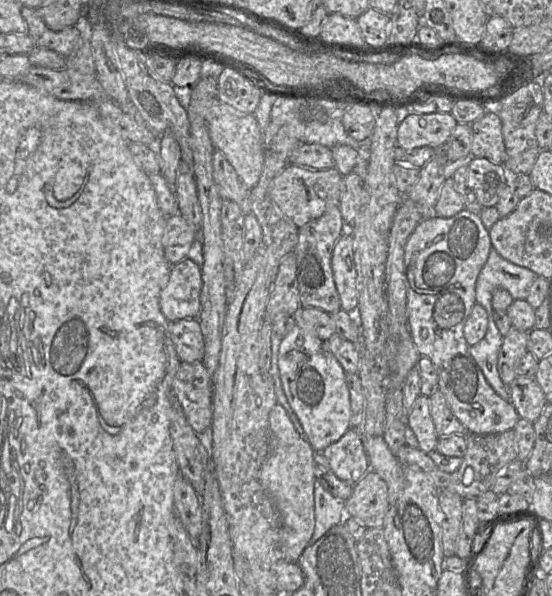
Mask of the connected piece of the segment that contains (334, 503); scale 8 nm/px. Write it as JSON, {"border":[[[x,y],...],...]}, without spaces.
{"border":[[[319,482],[314,486],[315,529],[309,544],[315,543],[330,528],[344,521],[345,502],[328,492]]]}

